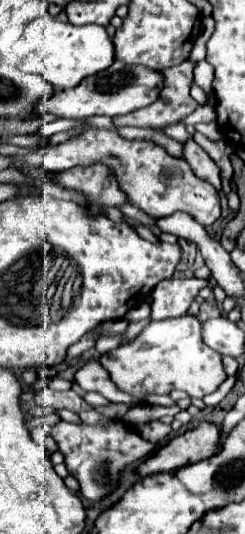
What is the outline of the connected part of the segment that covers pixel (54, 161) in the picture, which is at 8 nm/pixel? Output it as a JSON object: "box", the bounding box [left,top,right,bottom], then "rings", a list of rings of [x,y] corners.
{"box":[32,128,222,228],"rings":[[[90,128],[84,134],[74,136],[74,138],[70,138],[64,144],[48,144],[48,146],[40,148],[36,152],[36,156],[40,160],[38,160],[38,164],[32,164],[32,166],[42,166],[42,168],[52,170],[52,172],[62,172],[62,170],[68,170],[68,168],[90,166],[90,164],[104,164],[104,166],[108,166],[112,170],[112,174],[116,176],[118,188],[126,194],[128,202],[134,204],[136,208],[140,208],[142,212],[146,212],[152,218],[166,218],[166,216],[170,216],[174,212],[186,212],[196,222],[200,222],[204,228],[210,228],[216,220],[220,220],[220,214],[222,214],[218,190],[214,186],[210,186],[210,182],[198,178],[184,158],[176,158],[176,156],[166,154],[160,146],[156,146],[150,140],[124,140],[118,134],[114,134],[114,130]]]}

